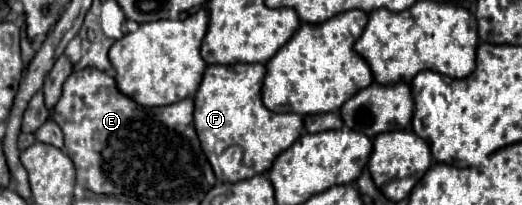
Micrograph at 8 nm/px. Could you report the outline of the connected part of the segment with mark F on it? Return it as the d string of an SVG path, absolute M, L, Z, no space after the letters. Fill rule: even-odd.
M235 63L235 65L209 65L203 73L203 81L195 93L195 131L201 141L201 147L207 155L207 161L213 167L213 173L223 183L237 183L253 175L265 173L271 169L273 159L291 147L301 131L303 117L297 113L273 113L261 103L261 85L265 77L265 65L261 63Z

